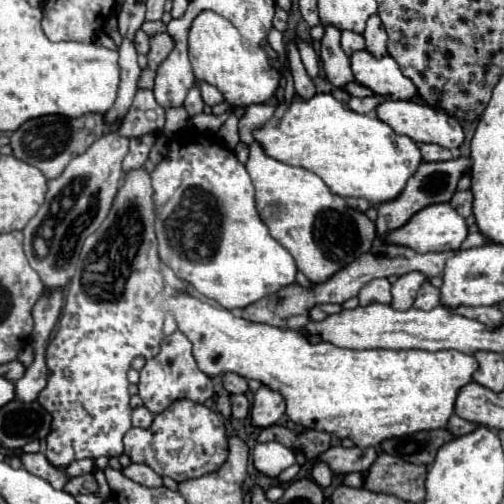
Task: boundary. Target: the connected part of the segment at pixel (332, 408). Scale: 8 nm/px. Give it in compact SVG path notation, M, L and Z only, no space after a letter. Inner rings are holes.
M181 279L183 293L173 291L165 283L165 291L161 293L161 307L165 317L171 315L177 321L177 327L185 337L193 343L193 357L207 377L237 373L245 379L257 379L265 387L281 393L287 403L287 415L293 423L303 425L305 429L327 431L339 439L349 437L357 447L379 447L381 441L391 437L403 437L417 431L441 429L447 425L449 417L455 409L457 391L473 381L473 373L477 371L477 361L473 355L461 351L421 351L421 349L367 349L367 351L351 351L335 347L333 343L311 343L303 331L279 329L265 323L247 321L243 317L233 315L212 299L201 295L189 281Z

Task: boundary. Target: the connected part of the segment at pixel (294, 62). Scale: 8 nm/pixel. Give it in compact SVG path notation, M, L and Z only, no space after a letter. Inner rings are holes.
M295 43L287 45L287 55L289 55L289 61L291 61L291 75L293 75L293 81L295 81L295 91L301 99L307 101L315 95L315 85L309 79L305 67L301 63L301 57L299 57L299 51L297 51Z

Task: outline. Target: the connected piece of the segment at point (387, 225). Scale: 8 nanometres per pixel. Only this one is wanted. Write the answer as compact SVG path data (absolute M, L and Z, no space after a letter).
M457 157L451 161L439 161L439 163L423 163L417 173L407 181L407 187L403 189L403 193L387 203L379 205L379 217L377 217L377 233L387 233L391 229L397 229L401 225L405 225L417 211L421 211L427 205L433 203L443 203L449 201L451 195L457 189L457 181L461 179L463 171L469 169L469 159L465 157Z

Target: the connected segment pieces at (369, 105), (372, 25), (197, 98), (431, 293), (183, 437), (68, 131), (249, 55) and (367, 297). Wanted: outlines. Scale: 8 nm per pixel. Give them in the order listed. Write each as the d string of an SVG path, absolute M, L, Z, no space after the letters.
M377 95L363 97L363 99L359 99L359 97L351 97L351 101L349 101L349 109L357 111L357 113L371 113L379 103L381 103L381 97L377 97Z
M373 15L369 21L367 21L367 27L365 27L365 33L363 33L365 41L367 41L367 51L373 55L373 57L383 57L387 55L387 33L383 29L383 23L377 15Z
M193 87L193 89L189 91L187 99L185 99L185 109L187 109L189 117L203 113L203 105L205 105L205 103L203 103L203 99L201 99L201 93L199 93L199 89L197 89L197 87Z
M429 281L419 289L417 299L413 303L415 309L433 309L439 305L439 289L435 289L433 285L429 285Z
M189 399L175 401L169 409L155 415L149 429L131 429L125 439L125 453L133 463L147 463L161 477L171 477L177 483L217 471L227 459L227 435L219 415Z
M87 113L77 119L69 119L69 117L61 117L61 115L47 115L47 117L39 117L39 119L31 119L31 121L23 123L11 135L11 147L13 147L13 155L17 159L43 171L43 175L47 179L55 179L63 173L63 169L69 165L69 161L73 157L85 153L87 147L93 141L97 141L101 135L117 131L117 129L119 129L119 121L115 125L105 125L103 115L97 115L97 113Z
M203 11L193 19L189 29L189 61L197 81L205 81L217 87L225 101L235 107L247 107L253 103L265 103L275 95L279 75L269 67L267 53L263 49L249 49L241 43L239 31L221 15Z
M375 279L375 281L367 283L359 293L359 303L361 305L389 303L389 301L391 301L391 283L389 283L389 279Z

